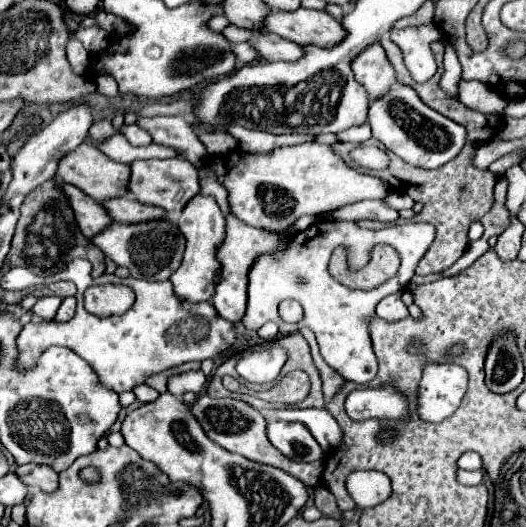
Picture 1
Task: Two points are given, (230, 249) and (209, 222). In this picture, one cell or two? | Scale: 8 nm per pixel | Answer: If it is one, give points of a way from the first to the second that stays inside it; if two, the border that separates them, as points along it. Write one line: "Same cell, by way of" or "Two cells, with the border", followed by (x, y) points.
Two cells, with the border (212, 301), (220, 274), (220, 264), (218, 257), (216, 257), (216, 251), (218, 245), (222, 243), (226, 236), (226, 215)

